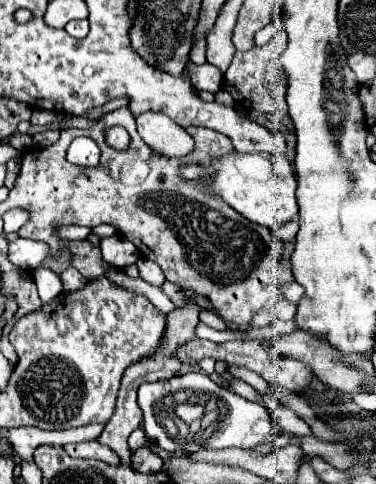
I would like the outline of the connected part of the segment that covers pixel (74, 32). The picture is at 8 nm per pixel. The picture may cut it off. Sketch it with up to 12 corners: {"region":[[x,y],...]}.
{"region":[[70,21],[64,27],[72,37],[88,35],[88,21]]}

